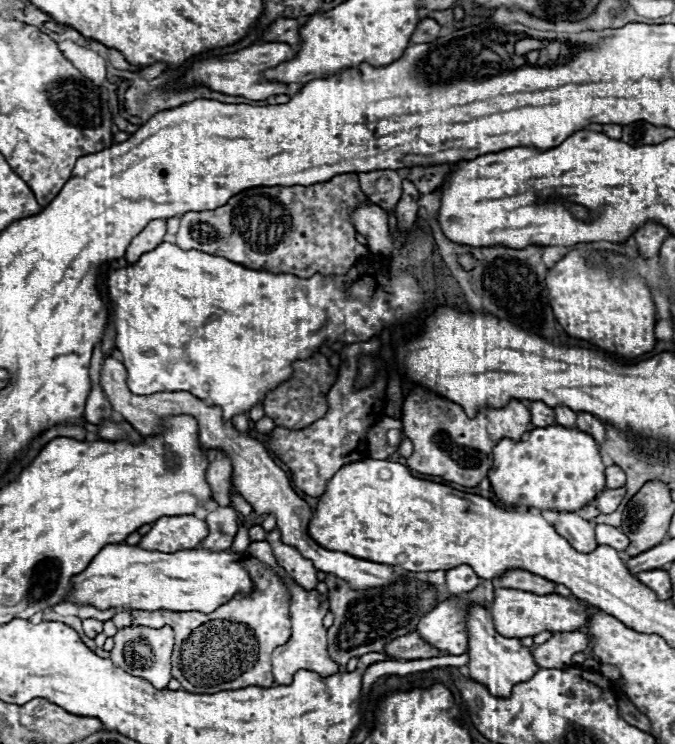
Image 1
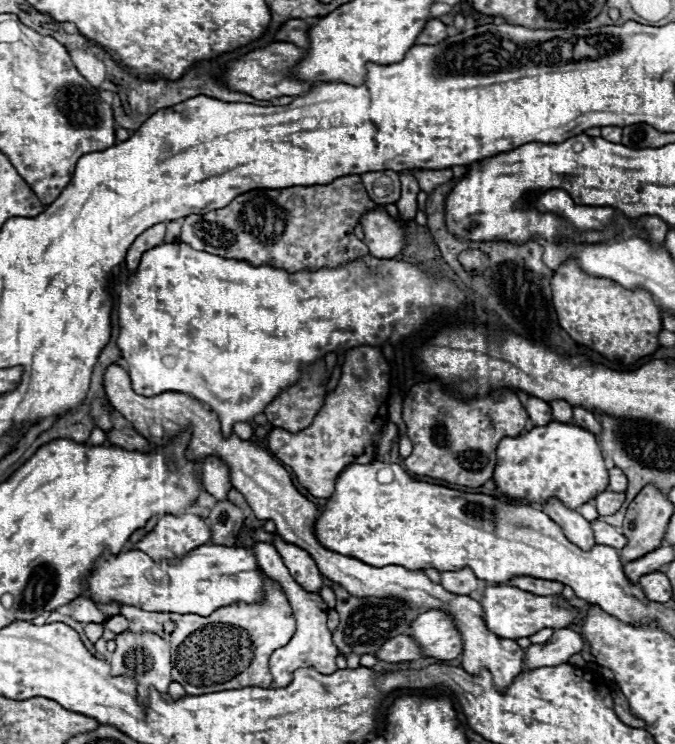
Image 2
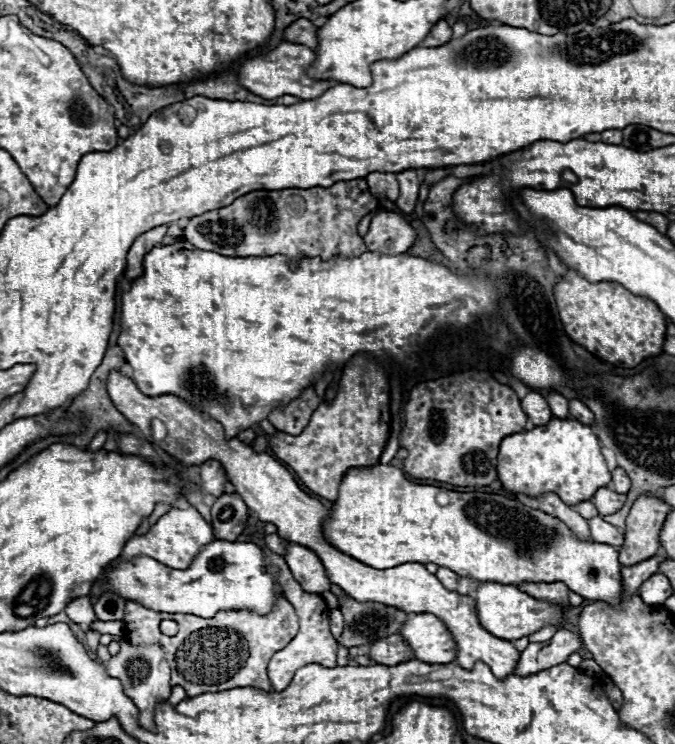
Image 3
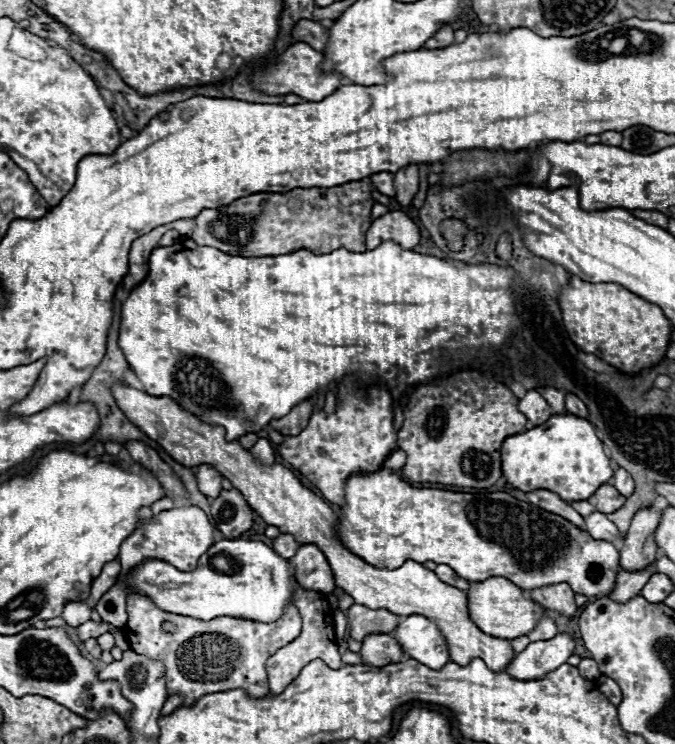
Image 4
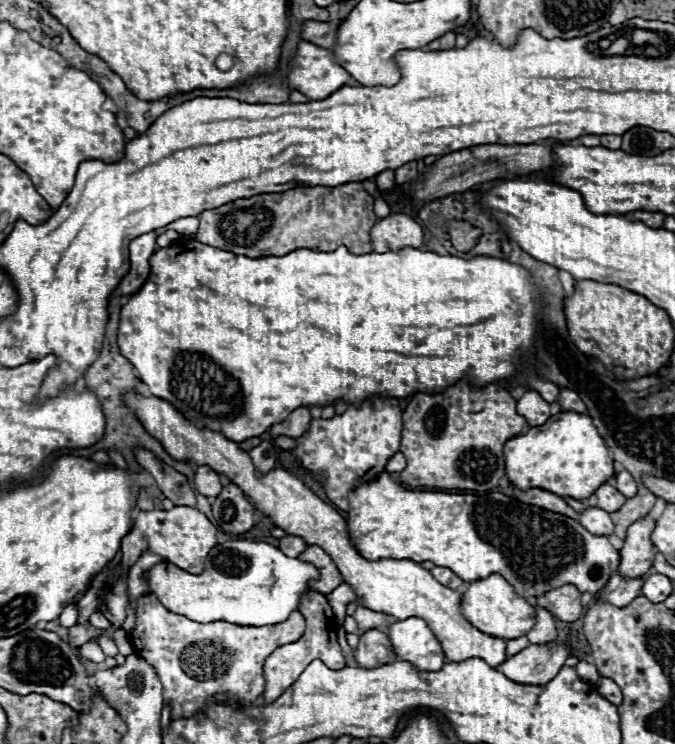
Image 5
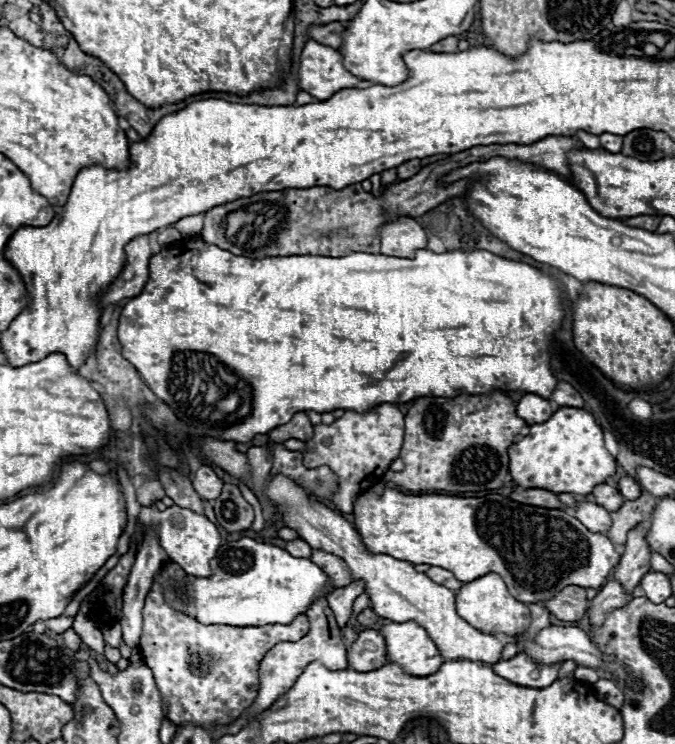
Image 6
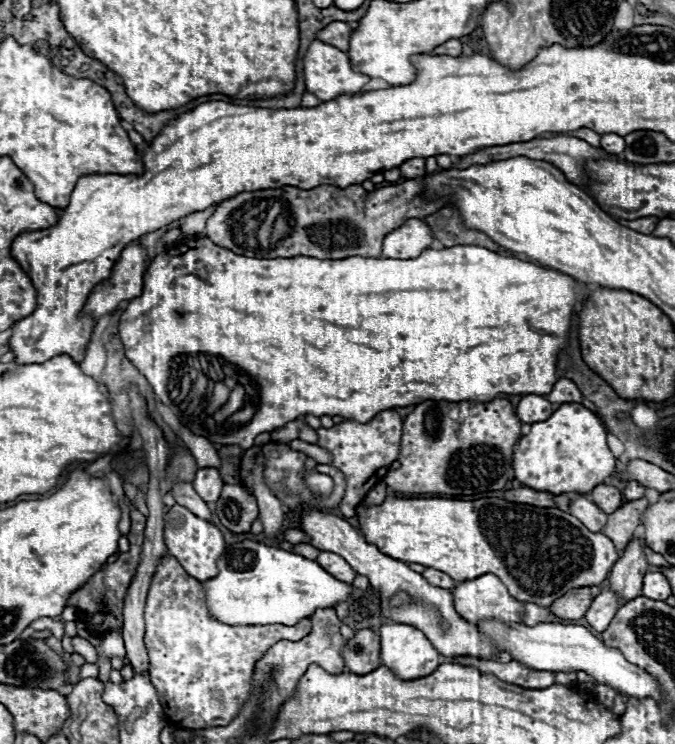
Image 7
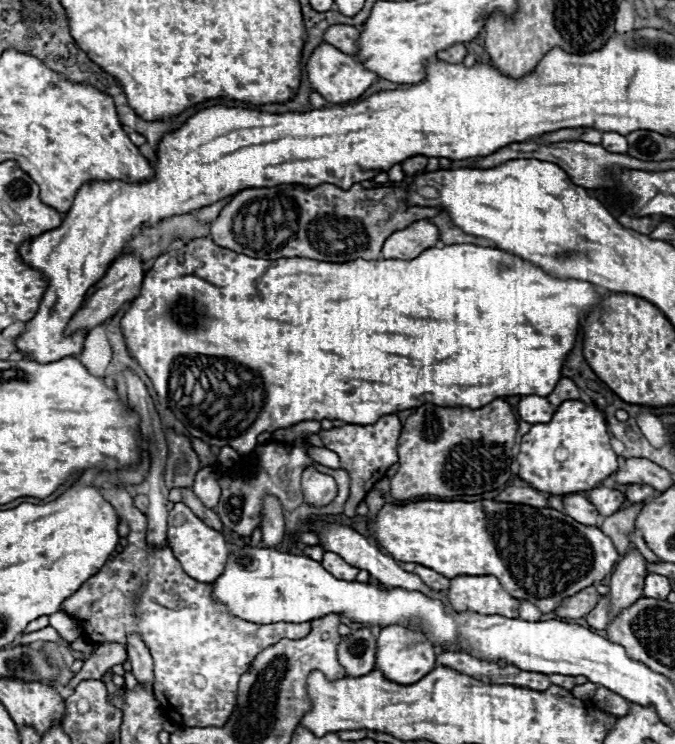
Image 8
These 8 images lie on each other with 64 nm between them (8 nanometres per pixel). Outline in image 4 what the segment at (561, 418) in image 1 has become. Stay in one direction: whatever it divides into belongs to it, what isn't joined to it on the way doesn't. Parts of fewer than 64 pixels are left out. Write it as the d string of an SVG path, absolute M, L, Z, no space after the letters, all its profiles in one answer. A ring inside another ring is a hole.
M540 388L542 396L546 398L546 402L556 410L556 414L564 414L566 406L564 406L564 394L556 388Z

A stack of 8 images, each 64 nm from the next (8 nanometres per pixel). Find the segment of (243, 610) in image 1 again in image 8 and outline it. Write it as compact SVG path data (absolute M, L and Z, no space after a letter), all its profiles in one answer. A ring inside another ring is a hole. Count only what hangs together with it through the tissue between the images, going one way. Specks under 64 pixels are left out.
M134 522L134 530L128 532L128 546L114 560L108 560L94 576L90 576L78 592L74 592L66 602L62 602L62 610L70 612L74 620L82 628L82 636L92 644L98 642L120 642L126 646L126 634L138 632L148 646L154 658L154 692L164 696L162 704L166 716L184 728L206 728L206 726L224 726L234 712L238 698L238 682L240 676L250 668L250 662L274 642L282 638L298 640L310 632L310 624L254 624L246 620L238 620L226 612L226 608L212 600L212 586L196 582L190 578L180 562L174 558L170 548L150 550L146 544L146 524L138 526Z

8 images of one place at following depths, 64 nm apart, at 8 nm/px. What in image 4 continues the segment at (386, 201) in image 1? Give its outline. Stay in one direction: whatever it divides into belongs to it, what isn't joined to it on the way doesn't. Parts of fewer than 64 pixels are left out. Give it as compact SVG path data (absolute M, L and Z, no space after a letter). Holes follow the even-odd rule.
M380 172L380 174L372 174L370 176L374 188L380 192L380 194L386 194L386 196L394 196L396 190L394 190L394 174L392 172Z

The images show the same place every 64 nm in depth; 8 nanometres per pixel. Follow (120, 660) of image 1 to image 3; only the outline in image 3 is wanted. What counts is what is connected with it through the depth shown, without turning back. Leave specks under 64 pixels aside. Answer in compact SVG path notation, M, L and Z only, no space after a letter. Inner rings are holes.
M122 638L120 652L106 662L106 670L112 678L122 680L126 694L134 700L134 704L140 710L140 724L144 728L154 728L154 708L160 700L166 700L170 696L170 666L166 662L166 650L160 644L134 646L132 642L128 642L128 638Z

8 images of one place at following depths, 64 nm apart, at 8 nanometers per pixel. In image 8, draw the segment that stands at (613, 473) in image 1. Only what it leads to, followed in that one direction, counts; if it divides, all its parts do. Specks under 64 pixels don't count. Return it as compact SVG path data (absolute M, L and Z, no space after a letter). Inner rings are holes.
M630 484L624 494L626 494L626 500L630 500L630 502L644 502L652 492L654 492L652 486L646 486L646 484Z

